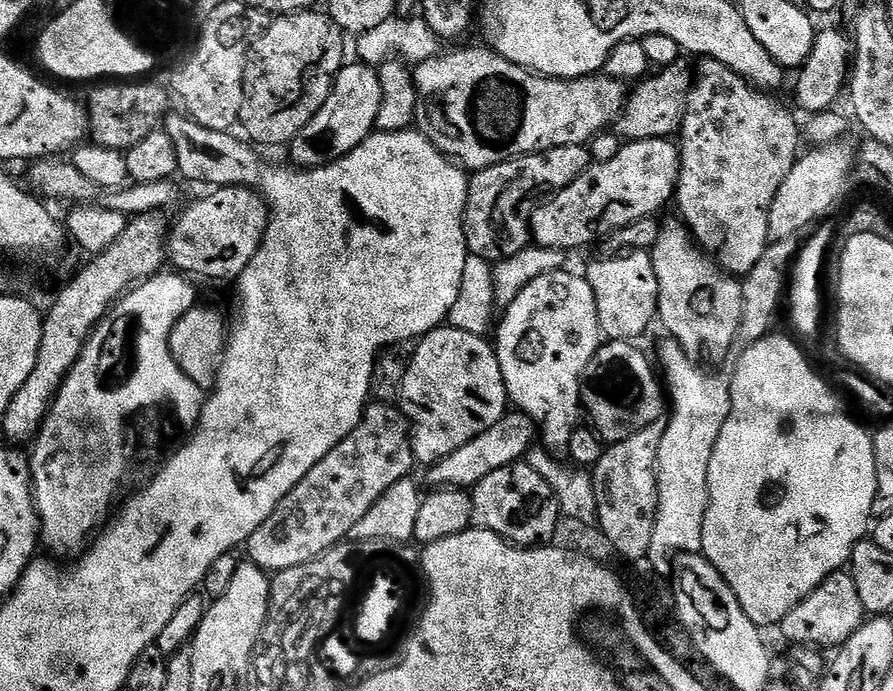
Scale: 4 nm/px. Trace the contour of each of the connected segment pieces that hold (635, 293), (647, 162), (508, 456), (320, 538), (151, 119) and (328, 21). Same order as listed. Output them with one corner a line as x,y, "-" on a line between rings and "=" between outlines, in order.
630,252
623,256
599,258
586,271
590,290
594,290
594,302
598,302
600,331
608,340
639,341
639,336
657,319
658,278
654,275
654,264
648,252
=
671,139
633,140
625,143
610,162
591,163
577,180
570,182
555,196
545,199
532,209
532,240
541,248
584,248
599,241
611,232
630,226
643,216
656,216
659,208
664,208
676,195
676,179
680,169
680,150
=
519,410
509,411
497,424
490,426
486,434
478,434
478,438
466,442
462,450
456,450
454,454
431,465
427,469
428,480
432,483
431,487
436,490
445,488
471,490
488,474
494,474
496,470
502,470
511,464
521,463
533,447
537,436
538,429
529,416
525,416
=
369,403
356,429
342,438
342,442
338,442
338,446
334,446
334,450
330,450
330,454
326,454
326,458
322,458
322,462
318,462
318,466
314,466
314,470
310,470
310,474
306,474
306,478
302,478
302,482
298,482
298,486
282,498
282,502
278,502
274,514
258,526
258,530
248,539
247,559
262,571
275,574
327,557
335,544
348,540
350,530
354,530
354,526
369,512
370,506
374,506
374,502
378,502
378,498
382,498
394,482
407,480
413,475
412,468
414,461
408,419
399,407
391,403
=
104,82
96,86
101,88
96,88
89,94
88,100
86,99
86,113
91,143
125,153
138,146
138,142
146,138
146,134
161,127
169,111
169,93
156,84
140,83
144,82
=
305,10
291,14
280,14
276,20
256,41
251,41
247,49
248,61
244,71
244,101
242,102
242,114
239,127
244,128
243,135
253,145
260,144
284,144
291,145
292,140
322,110
326,98
330,98
332,87
336,81
336,75
346,63
344,57
344,39
346,33
339,28
332,17
323,11

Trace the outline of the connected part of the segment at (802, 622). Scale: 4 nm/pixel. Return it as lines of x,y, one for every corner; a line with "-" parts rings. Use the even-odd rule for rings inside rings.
837,574
828,577
786,618
780,621
778,631
792,643
792,646
814,648
817,650
835,650
844,644
864,624
866,613
862,606
862,598
858,598
858,590
854,586
851,575

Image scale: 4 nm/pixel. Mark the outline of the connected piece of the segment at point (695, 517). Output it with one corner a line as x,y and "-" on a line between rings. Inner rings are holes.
664,338
661,342
658,368
670,401
672,417
668,424
663,425
664,433
658,446
658,510
652,542
657,549
671,554
699,553
702,549
702,526
708,509
710,454
714,454
714,442
718,442
718,434
732,409
732,394
726,387
725,377
723,380
720,376
703,372
700,369
703,367
693,363
680,349
677,340

